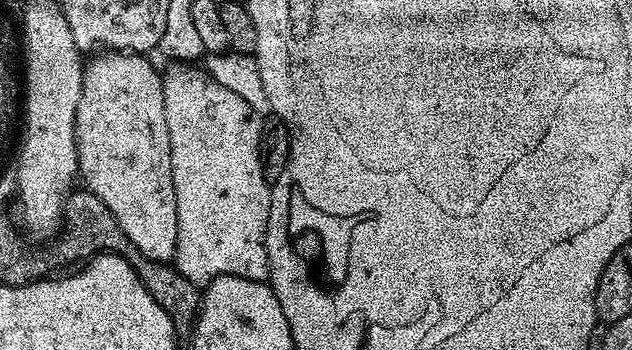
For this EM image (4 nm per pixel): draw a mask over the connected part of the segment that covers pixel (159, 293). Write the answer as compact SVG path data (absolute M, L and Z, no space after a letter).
M87 188L74 189L66 197L63 211L64 234L65 258L69 262L77 262L73 264L84 263L86 260L106 252L125 258L127 264L131 264L131 268L147 288L147 292L151 292L155 304L159 304L159 308L163 308L163 312L167 312L167 316L171 316L174 331L188 331L197 321L197 311L201 308L202 296L198 283L184 278L176 265L168 262L153 262L147 256L143 256L143 252L139 252L139 248L135 248L135 244L131 244L131 240L127 240L127 236L123 236L119 224L115 224L115 216L111 216L107 204L103 204L103 200L99 200L99 196L95 196Z

